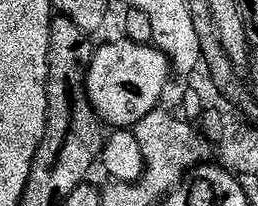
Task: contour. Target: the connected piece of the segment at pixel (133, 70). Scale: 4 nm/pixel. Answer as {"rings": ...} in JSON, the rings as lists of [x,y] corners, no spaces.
{"rings":[[[120,38],[114,44],[105,44],[93,53],[93,62],[89,67],[89,78],[85,85],[89,91],[89,100],[97,115],[110,129],[129,130],[147,114],[158,111],[161,95],[169,84],[171,65],[169,59],[152,43],[136,44],[126,38]]]}

